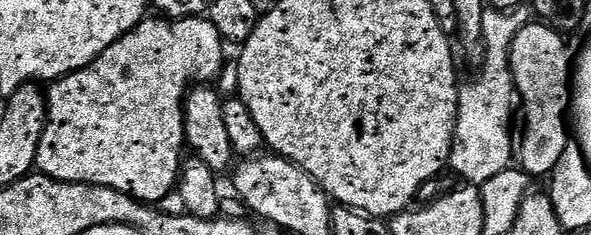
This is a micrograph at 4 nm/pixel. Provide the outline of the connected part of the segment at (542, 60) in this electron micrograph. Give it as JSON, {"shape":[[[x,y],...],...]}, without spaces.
{"shape":[[[530,22],[517,31],[509,48],[509,69],[513,72],[513,87],[519,108],[525,111],[525,133],[519,136],[519,164],[530,177],[548,177],[555,170],[559,158],[570,147],[571,136],[565,133],[567,109],[571,104],[571,60],[565,49],[566,37],[545,22]]]}

